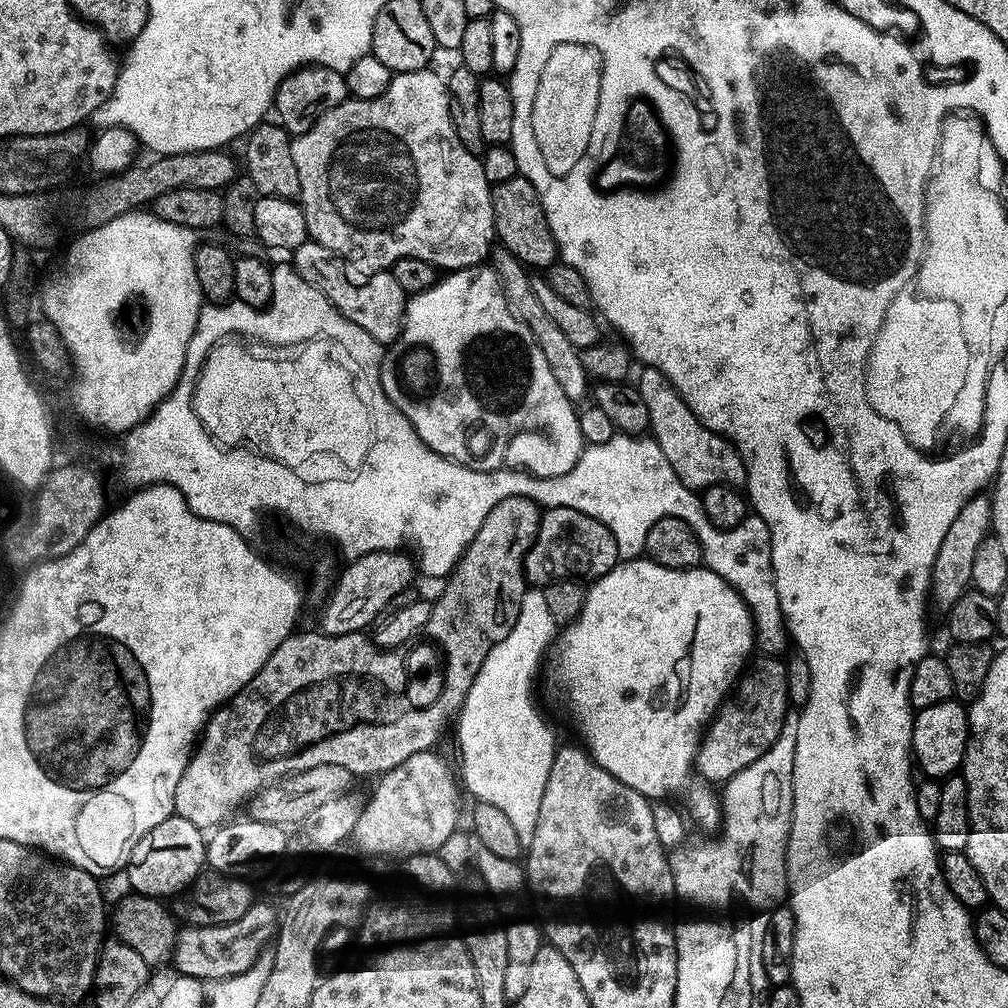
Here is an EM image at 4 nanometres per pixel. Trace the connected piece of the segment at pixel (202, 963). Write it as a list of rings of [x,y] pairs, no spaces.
[[[253,903],[250,910],[246,910],[246,914],[242,914],[242,918],[238,918],[238,922],[230,922],[229,924],[215,924],[214,926],[184,926],[179,929],[178,939],[176,941],[176,951],[174,953],[174,965],[176,964],[176,972],[182,976],[193,976],[203,982],[215,982],[225,980],[234,974],[242,974],[242,970],[246,970],[260,957],[260,953],[269,947],[270,941],[273,939],[274,933],[278,928],[278,912],[271,908],[268,904]]]

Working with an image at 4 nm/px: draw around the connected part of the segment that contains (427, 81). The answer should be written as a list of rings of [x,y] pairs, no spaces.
[[[426,67],[413,72],[397,72],[386,86],[386,90],[378,94],[378,98],[346,99],[338,106],[334,106],[334,110],[322,114],[322,118],[318,118],[318,122],[314,122],[310,130],[306,130],[292,141],[294,166],[298,170],[300,183],[298,203],[306,218],[309,237],[317,244],[326,246],[326,250],[330,250],[349,265],[357,264],[361,268],[359,269],[361,273],[371,274],[391,269],[392,264],[398,262],[398,258],[422,258],[438,270],[469,268],[487,261],[494,247],[496,227],[492,205],[493,185],[488,184],[486,174],[482,174],[481,157],[475,152],[466,150],[466,146],[462,146],[450,114],[450,98],[445,77],[432,71],[431,67]]]

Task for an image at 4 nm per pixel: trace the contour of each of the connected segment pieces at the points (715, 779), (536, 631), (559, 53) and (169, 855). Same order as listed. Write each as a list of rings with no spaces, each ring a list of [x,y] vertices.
[[[772,654],[760,659],[764,660],[756,665],[753,663],[736,681],[735,688],[713,716],[696,752],[695,771],[698,776],[717,786],[746,770],[750,762],[758,762],[758,758],[774,746],[774,738],[778,738],[784,718],[790,711],[785,661]]]
[[[525,591],[520,603],[518,622],[514,622],[514,630],[502,638],[486,654],[486,662],[482,662],[482,670],[478,670],[478,678],[474,678],[474,686],[470,686],[470,694],[466,694],[464,704],[460,708],[456,728],[456,740],[460,743],[460,772],[463,787],[482,804],[498,806],[506,818],[510,818],[514,830],[518,830],[518,838],[529,841],[534,834],[534,826],[538,822],[538,806],[542,806],[542,794],[546,790],[546,778],[550,778],[550,766],[554,762],[554,754],[558,747],[558,739],[552,733],[548,720],[542,709],[536,705],[536,696],[532,687],[536,684],[536,675],[540,672],[540,663],[545,663],[550,649],[558,635],[558,626],[554,618],[550,618],[550,609],[546,607],[543,591]]]
[[[564,46],[548,52],[540,76],[536,76],[536,92],[532,92],[532,112],[528,112],[528,124],[532,124],[532,140],[536,140],[536,152],[540,152],[540,164],[548,176],[564,174],[572,170],[579,160],[590,153],[590,130],[598,126],[596,115],[602,112],[602,69],[604,54],[590,52],[580,46]]]
[[[173,814],[170,818],[166,818],[166,822],[158,822],[158,826],[150,830],[150,834],[143,836],[132,847],[132,854],[128,857],[126,875],[128,875],[129,882],[132,883],[133,893],[157,898],[172,895],[175,897],[183,893],[201,875],[205,864],[205,833],[196,828],[194,822],[186,822],[186,818]]]

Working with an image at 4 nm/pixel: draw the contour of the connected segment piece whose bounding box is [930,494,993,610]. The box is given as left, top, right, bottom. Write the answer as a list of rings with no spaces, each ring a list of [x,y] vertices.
[[[981,494],[970,497],[966,506],[958,510],[950,530],[946,530],[946,538],[942,538],[942,547],[938,550],[936,565],[932,567],[930,600],[935,607],[937,604],[941,610],[952,608],[954,602],[958,602],[960,595],[969,591],[974,570],[974,554],[978,554],[978,546],[982,546],[982,542],[992,531],[991,495]]]

